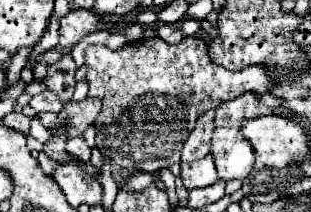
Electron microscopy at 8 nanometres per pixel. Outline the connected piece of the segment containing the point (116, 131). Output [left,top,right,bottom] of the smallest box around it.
[84,36,272,172]

